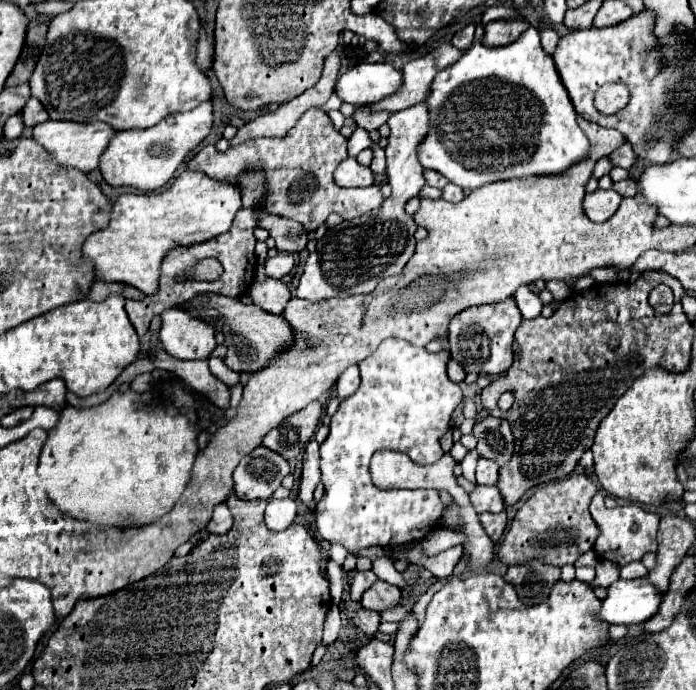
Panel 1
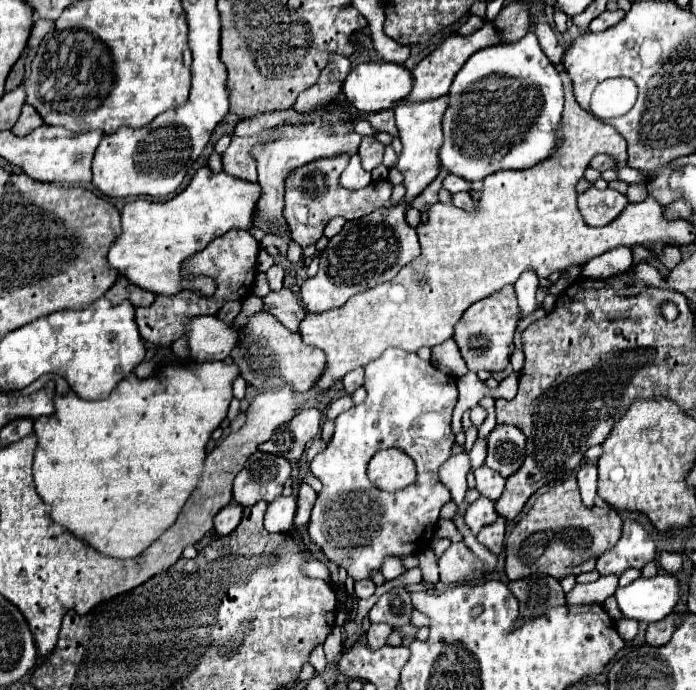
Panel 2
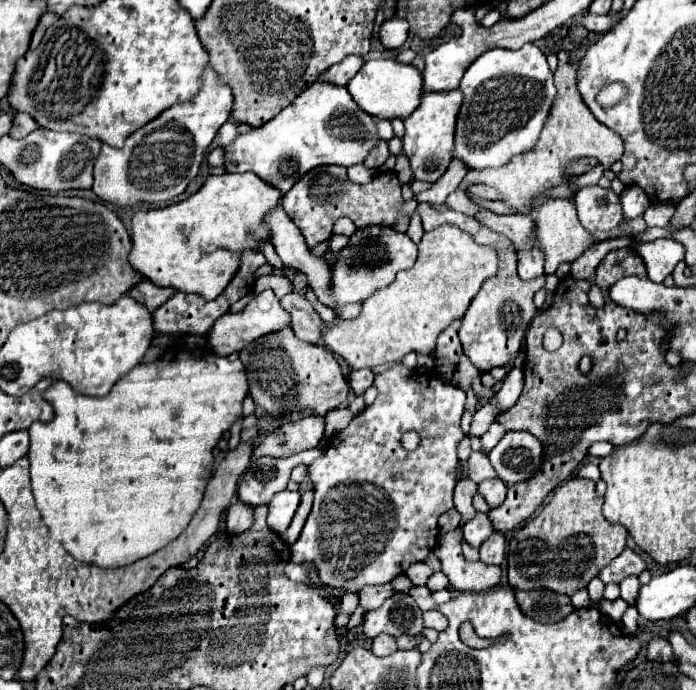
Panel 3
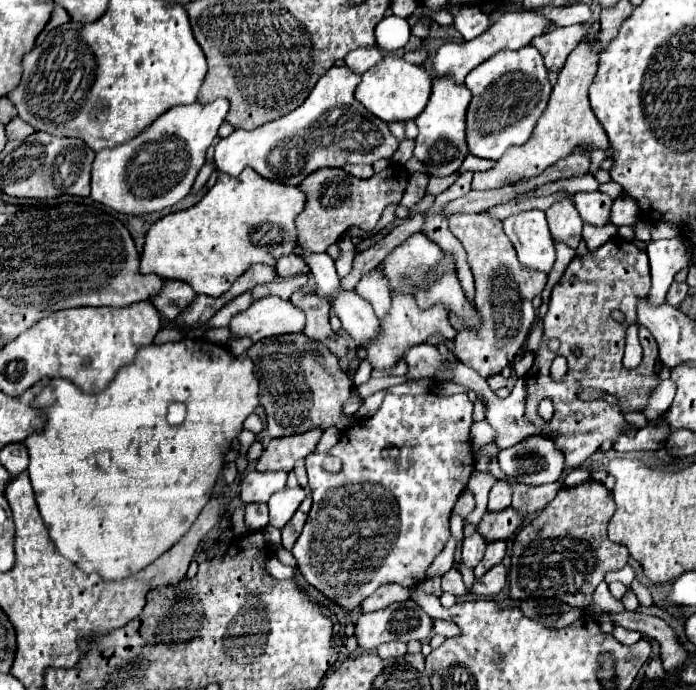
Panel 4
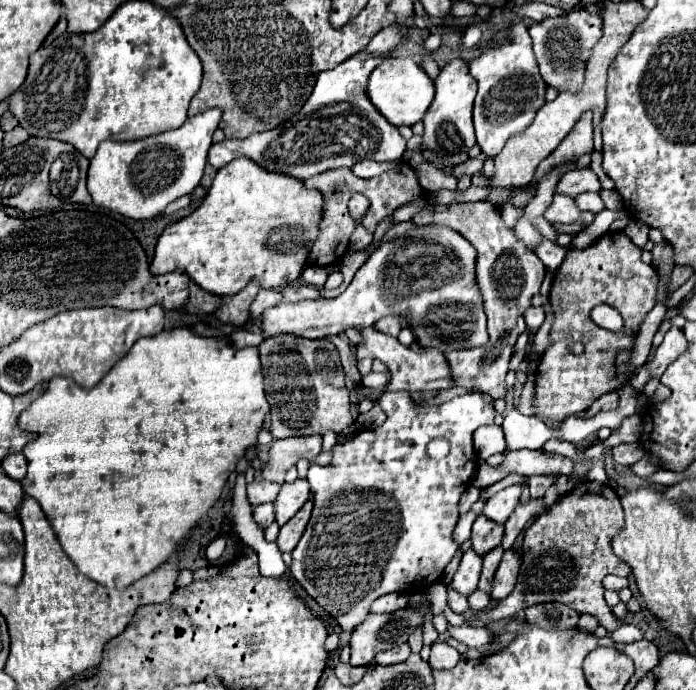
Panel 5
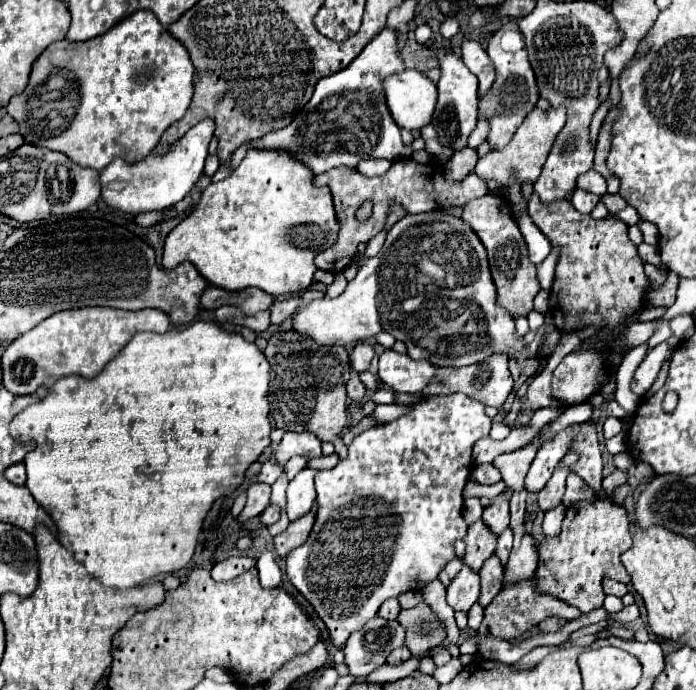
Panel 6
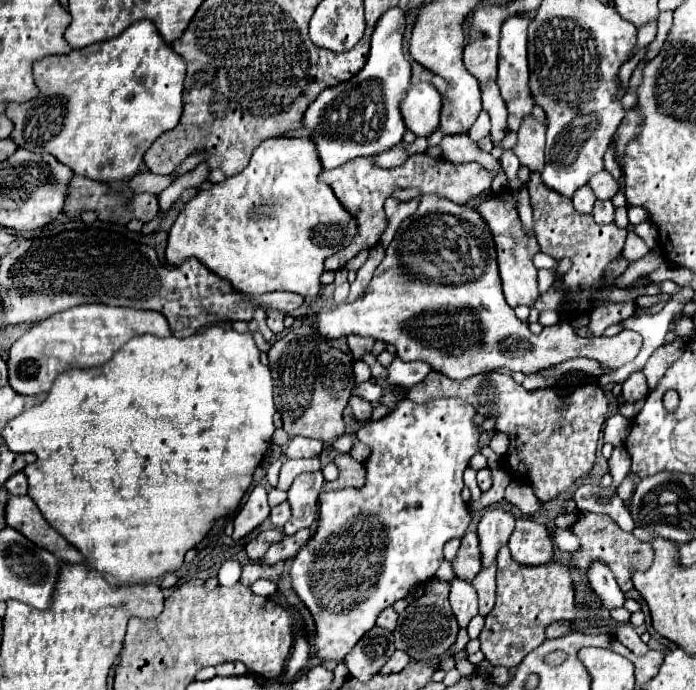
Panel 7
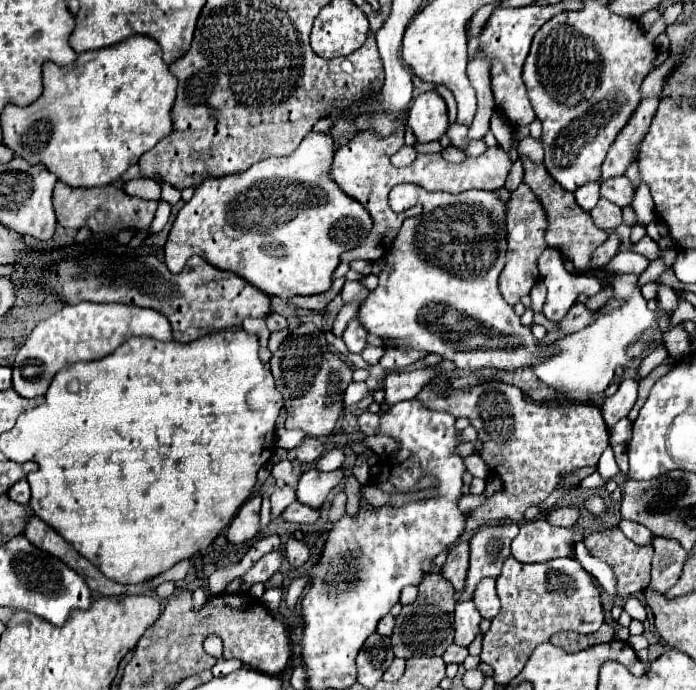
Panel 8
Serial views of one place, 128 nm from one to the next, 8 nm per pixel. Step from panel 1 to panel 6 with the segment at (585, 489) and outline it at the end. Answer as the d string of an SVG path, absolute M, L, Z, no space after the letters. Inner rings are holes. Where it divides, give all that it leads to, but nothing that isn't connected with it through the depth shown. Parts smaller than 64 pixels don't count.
M596 500L594 504L578 502L566 510L562 522L562 532L558 538L542 536L538 554L540 568L536 572L538 590L554 594L556 598L576 606L580 612L590 612L600 608L604 602L602 576L619 578L621 583L628 584L631 578L622 566L620 554L630 548L632 538L628 532L628 516L622 506L616 506L608 500Z

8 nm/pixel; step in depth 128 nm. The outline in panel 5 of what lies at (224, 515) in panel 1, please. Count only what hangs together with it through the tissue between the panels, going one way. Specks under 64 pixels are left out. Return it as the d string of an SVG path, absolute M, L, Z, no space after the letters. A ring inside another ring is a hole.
M260 504L254 508L254 520L260 528L266 528L274 522L274 506L272 504Z

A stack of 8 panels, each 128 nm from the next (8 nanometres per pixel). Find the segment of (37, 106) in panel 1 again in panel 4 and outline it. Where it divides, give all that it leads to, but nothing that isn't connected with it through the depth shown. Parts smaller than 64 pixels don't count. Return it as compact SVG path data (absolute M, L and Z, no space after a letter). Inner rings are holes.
M14 118L10 124L6 124L6 138L8 140L24 140L32 132L34 132L34 128L20 118Z

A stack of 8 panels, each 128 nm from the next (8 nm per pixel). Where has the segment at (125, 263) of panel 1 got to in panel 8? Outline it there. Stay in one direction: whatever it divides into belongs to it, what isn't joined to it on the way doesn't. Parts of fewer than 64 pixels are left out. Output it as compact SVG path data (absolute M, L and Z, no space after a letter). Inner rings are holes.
M310 132L290 156L266 158L246 172L204 180L196 188L192 200L178 212L166 240L164 252L168 270L174 274L182 272L188 258L198 254L212 266L242 276L270 296L288 300L295 295L326 292L332 286L332 274L340 264L340 256L346 250L360 246L366 240L366 232L370 234L370 228L374 226L368 216L370 212L354 198L346 196L328 174L334 154L334 140L328 132Z

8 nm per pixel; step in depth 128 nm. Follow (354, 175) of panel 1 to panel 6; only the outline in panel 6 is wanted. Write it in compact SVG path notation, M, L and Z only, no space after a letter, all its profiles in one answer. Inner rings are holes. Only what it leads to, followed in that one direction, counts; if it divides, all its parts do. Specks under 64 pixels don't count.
M362 160L362 164L358 164L356 168L364 176L382 176L384 172L388 172L390 166L390 160Z

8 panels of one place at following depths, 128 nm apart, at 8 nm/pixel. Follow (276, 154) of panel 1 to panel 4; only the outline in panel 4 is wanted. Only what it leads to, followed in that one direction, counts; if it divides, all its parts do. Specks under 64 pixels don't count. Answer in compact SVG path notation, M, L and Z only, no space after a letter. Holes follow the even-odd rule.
M390 162L390 168L374 174L372 178L354 178L342 168L322 168L306 176L300 184L300 190L306 192L308 202L304 212L298 216L298 242L304 244L310 252L326 252L326 248L352 226L362 230L372 230L380 220L382 212L390 204L398 204L408 186L408 170L400 164Z

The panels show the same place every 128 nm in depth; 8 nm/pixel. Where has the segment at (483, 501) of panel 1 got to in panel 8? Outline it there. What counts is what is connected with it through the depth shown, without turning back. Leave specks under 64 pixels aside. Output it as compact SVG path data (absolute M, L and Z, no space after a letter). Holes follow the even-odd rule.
M472 600L458 602L456 618L454 618L454 630L456 630L454 644L468 648L472 644L472 640L476 638L476 634L480 632L480 620L482 620L482 616L478 614Z

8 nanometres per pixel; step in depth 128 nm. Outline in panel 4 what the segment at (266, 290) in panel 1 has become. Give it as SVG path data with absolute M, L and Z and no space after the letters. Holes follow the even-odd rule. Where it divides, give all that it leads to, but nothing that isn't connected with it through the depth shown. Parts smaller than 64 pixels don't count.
M296 290L290 298L290 302L294 306L298 306L300 310L304 310L306 314L306 330L304 334L310 336L312 340L318 340L318 342L324 342L338 358L344 358L350 350L350 344L338 336L332 328L330 328L330 322L328 322L328 314L330 314L330 296L328 298L322 298L314 292L302 292L302 290Z

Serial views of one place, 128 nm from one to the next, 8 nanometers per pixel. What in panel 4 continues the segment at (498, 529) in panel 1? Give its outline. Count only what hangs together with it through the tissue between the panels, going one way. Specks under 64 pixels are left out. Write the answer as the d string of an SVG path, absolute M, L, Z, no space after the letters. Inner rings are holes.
M490 542L490 544L486 546L486 554L484 554L484 558L482 558L480 564L474 568L476 578L480 578L482 574L486 574L492 566L500 564L502 558L504 558L504 554L506 554L506 542Z

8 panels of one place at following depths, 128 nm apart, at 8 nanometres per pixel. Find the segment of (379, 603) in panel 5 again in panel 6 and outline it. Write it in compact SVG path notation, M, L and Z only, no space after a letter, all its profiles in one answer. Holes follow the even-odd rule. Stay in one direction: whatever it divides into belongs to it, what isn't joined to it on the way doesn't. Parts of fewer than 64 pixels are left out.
M390 598L390 600L386 600L386 602L380 606L378 616L380 616L380 618L386 618L386 620L396 620L396 618L398 618L398 612L400 612L398 600L396 600L396 598Z

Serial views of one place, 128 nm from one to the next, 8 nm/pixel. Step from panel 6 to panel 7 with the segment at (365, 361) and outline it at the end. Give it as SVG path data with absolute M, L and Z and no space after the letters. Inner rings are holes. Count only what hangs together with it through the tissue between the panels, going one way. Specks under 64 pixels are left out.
M348 336L348 348L354 356L354 360L360 360L364 354L370 354L374 340L364 338L364 336Z

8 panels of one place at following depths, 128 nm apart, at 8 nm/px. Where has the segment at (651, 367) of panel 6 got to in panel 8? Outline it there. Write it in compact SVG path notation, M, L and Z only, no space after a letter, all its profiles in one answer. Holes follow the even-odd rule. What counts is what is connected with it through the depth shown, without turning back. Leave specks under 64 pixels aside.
M622 380L618 392L612 398L602 400L600 404L600 412L604 416L606 426L614 426L620 418L626 418L628 412L632 410L634 402L636 402L636 394L638 394L638 382L636 380Z

